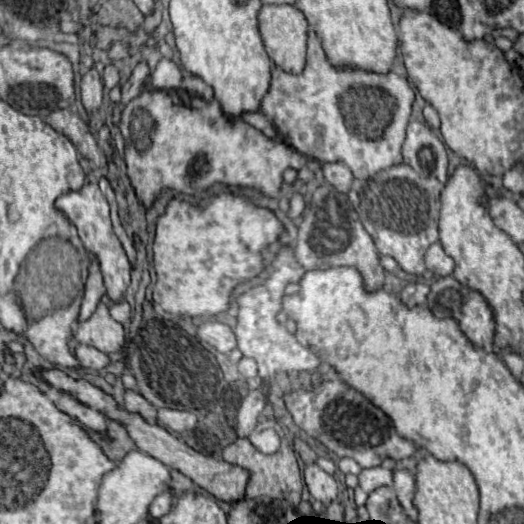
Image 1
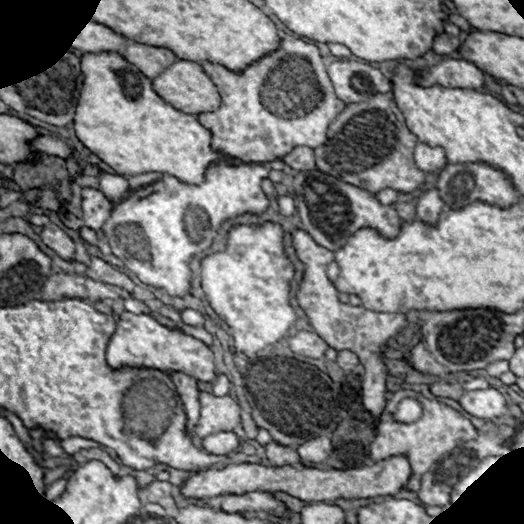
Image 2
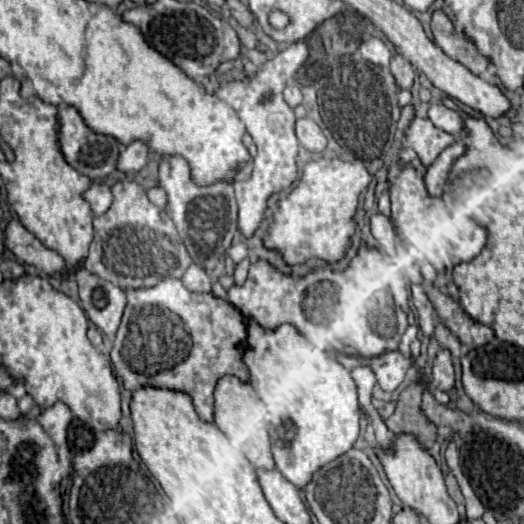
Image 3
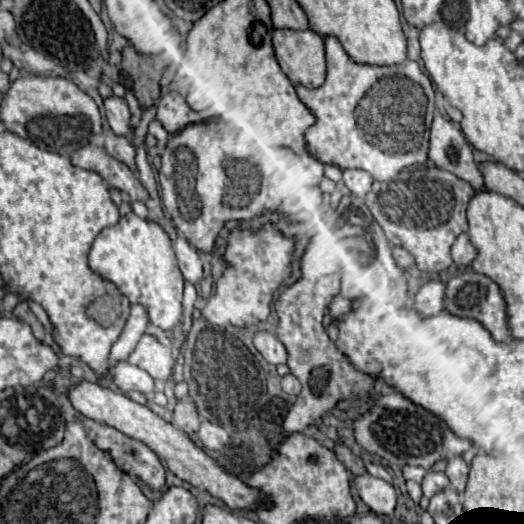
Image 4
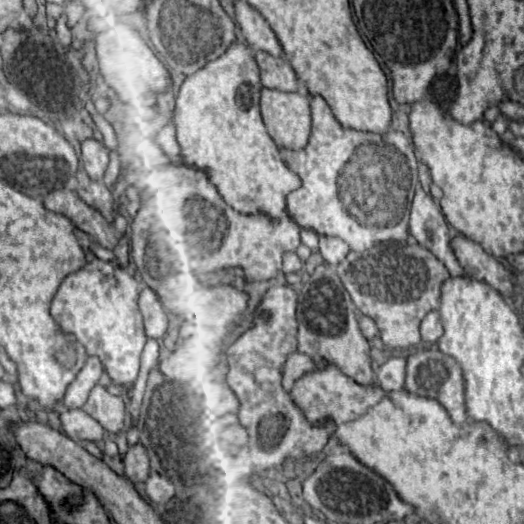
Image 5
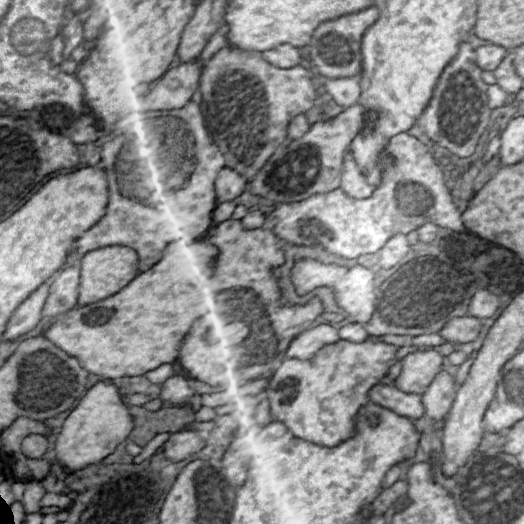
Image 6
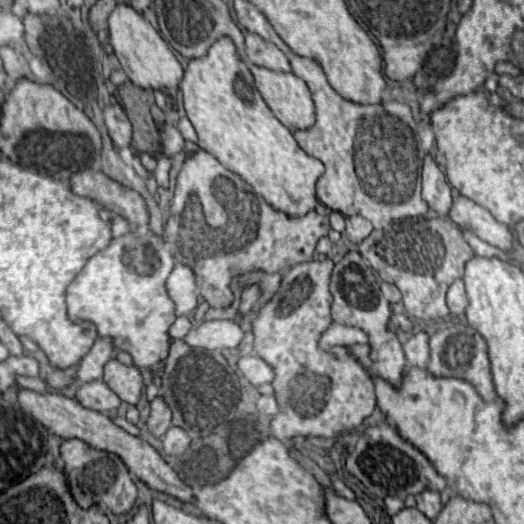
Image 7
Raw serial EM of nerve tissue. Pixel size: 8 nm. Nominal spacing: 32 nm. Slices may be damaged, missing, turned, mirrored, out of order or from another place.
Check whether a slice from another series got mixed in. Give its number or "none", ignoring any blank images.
none

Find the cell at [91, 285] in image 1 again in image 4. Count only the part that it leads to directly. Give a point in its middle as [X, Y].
[138, 323]

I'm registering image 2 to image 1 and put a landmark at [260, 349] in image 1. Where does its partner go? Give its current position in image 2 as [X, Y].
[346, 336]

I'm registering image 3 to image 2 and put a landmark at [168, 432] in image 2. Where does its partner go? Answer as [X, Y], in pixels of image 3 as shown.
[475, 159]

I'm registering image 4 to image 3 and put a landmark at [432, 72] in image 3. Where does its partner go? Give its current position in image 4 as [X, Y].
[155, 423]

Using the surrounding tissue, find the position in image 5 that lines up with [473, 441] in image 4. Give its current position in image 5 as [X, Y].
[415, 507]

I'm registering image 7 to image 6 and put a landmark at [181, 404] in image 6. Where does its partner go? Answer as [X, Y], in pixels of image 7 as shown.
[157, 140]

